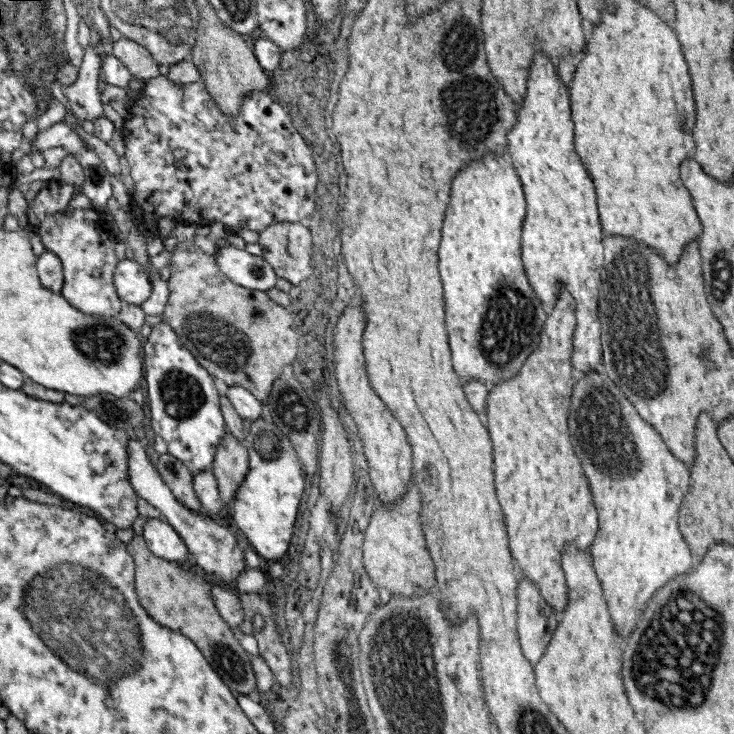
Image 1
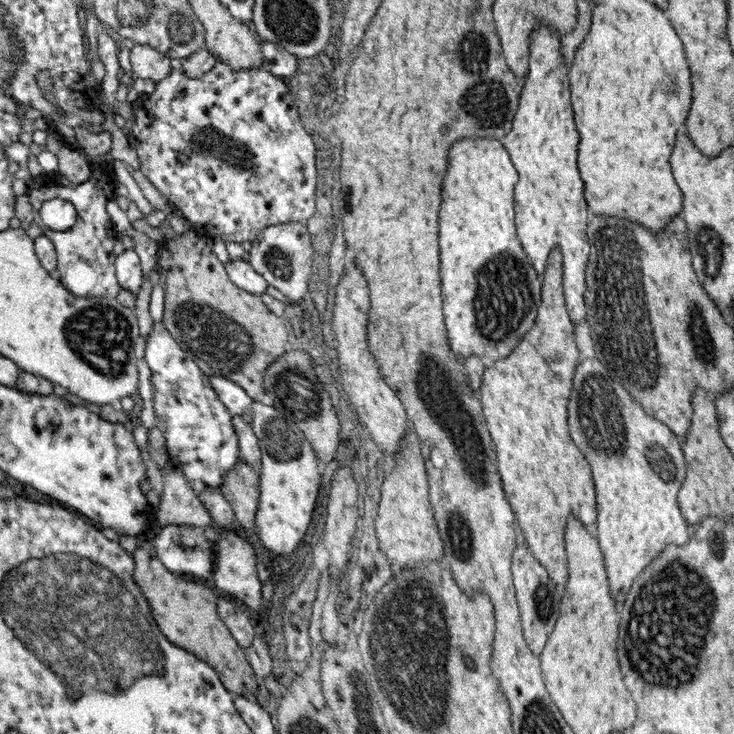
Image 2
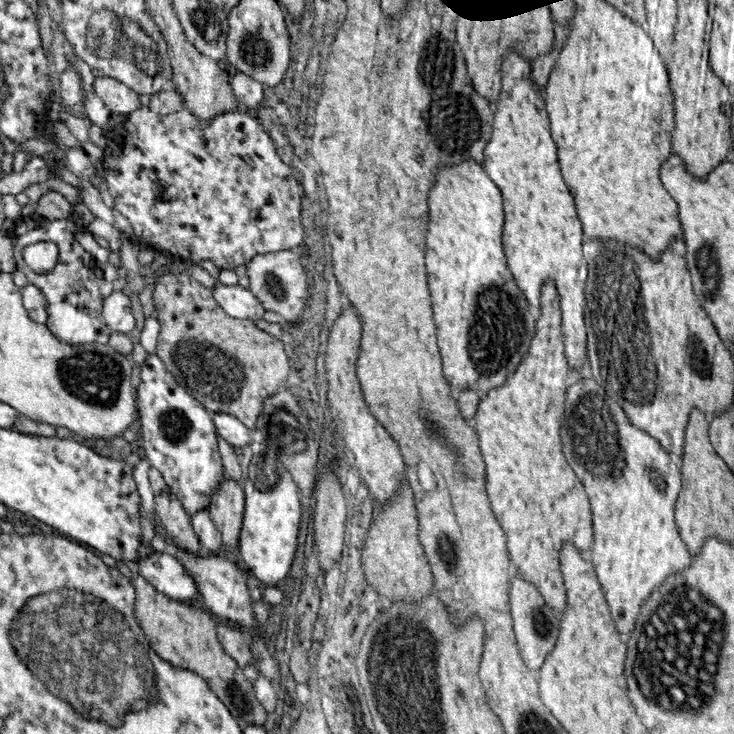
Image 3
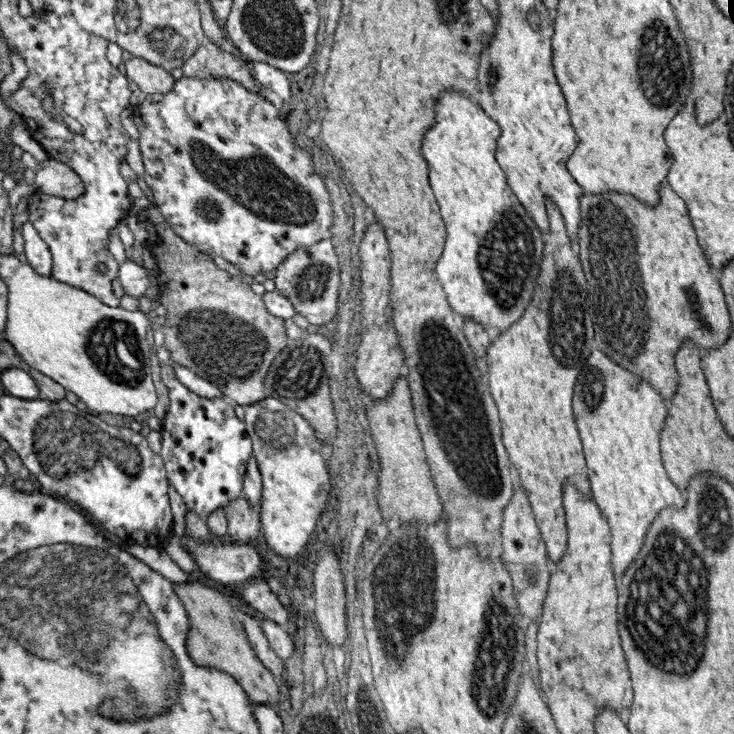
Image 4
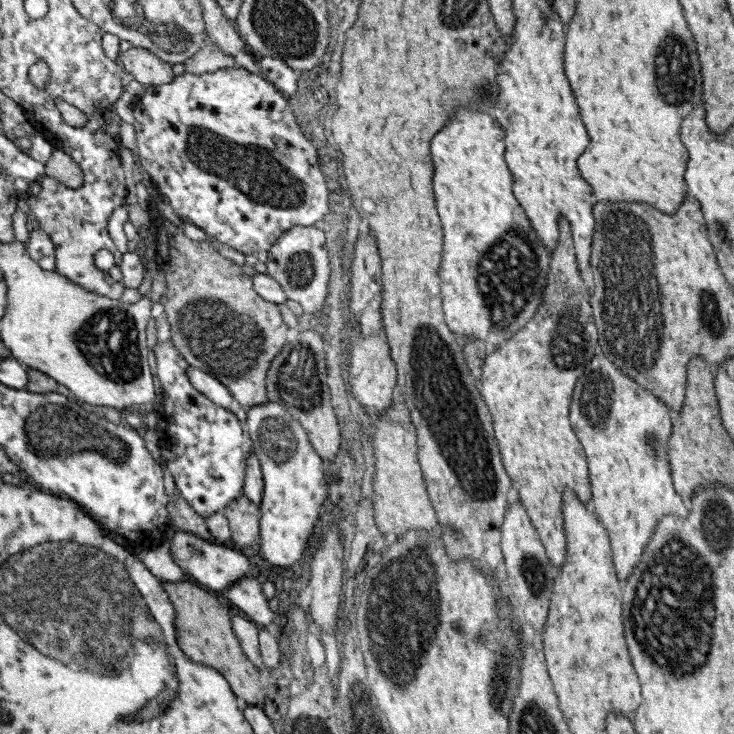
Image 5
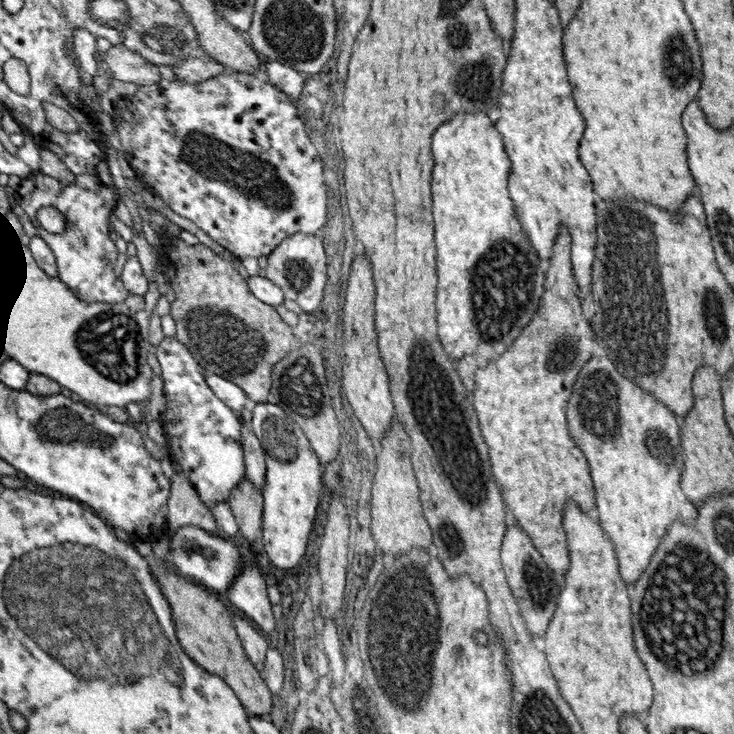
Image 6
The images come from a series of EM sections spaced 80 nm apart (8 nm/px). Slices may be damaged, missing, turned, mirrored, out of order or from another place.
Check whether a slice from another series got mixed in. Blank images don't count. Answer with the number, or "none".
none

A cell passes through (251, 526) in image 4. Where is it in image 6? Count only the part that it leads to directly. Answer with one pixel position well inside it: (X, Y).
(246, 502)

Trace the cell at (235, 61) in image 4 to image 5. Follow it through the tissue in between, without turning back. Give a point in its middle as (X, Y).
(208, 59)

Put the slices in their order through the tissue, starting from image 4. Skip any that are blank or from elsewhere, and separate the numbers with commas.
4, 5, 6, 2, 3, 1

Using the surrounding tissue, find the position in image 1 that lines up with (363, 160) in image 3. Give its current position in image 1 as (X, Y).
(382, 137)

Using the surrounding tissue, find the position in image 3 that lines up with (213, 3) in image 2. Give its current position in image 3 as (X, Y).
(181, 38)

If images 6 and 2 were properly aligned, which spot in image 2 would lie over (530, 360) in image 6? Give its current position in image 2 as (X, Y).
(531, 354)

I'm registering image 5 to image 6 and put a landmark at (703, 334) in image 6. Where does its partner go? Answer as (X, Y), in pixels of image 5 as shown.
(699, 340)

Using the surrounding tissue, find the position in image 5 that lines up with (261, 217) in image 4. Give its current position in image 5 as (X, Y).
(258, 202)

